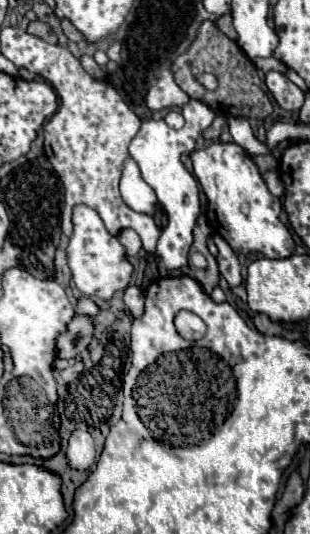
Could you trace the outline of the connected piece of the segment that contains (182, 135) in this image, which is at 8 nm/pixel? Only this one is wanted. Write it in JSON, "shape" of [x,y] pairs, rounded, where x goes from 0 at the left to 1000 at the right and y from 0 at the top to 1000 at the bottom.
{"shape":[[[610,187],[590,199],[597,213],[597,236],[584,243],[545,240],[526,225],[468,225],[429,266],[416,270],[416,288],[448,307],[461,337],[500,356],[519,390],[539,397],[545,416],[558,419],[558,431],[526,431],[503,461],[506,476],[519,483],[513,509],[519,517],[539,517],[552,506],[590,506],[610,513],[606,474],[623,457],[623,423],[642,404],[642,348],[635,337],[597,318],[584,303],[590,285],[623,285],[629,262],[642,251],[681,236],[694,213],[661,199],[648,187]]]}

